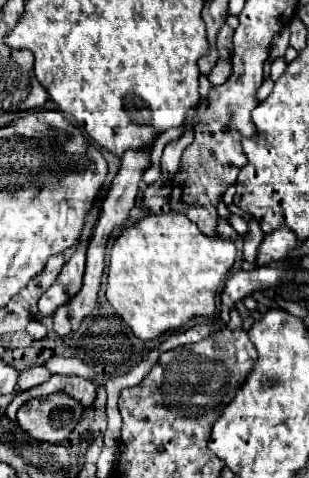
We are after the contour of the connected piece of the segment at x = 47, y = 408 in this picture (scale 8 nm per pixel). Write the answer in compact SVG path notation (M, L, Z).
M67 394L27 400L17 412L17 424L37 442L61 444L81 420L83 408Z

